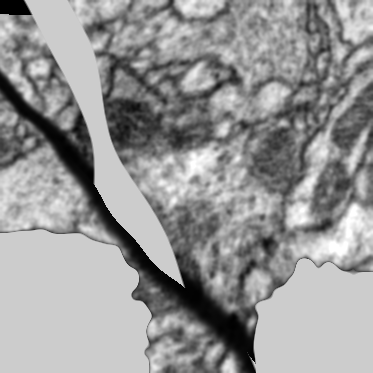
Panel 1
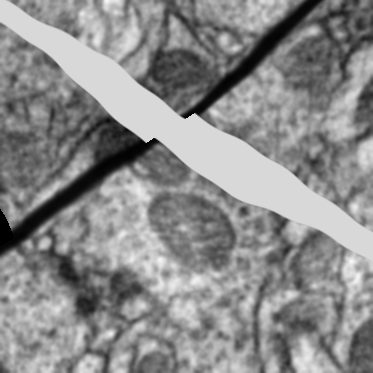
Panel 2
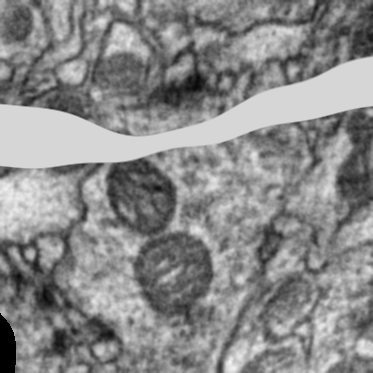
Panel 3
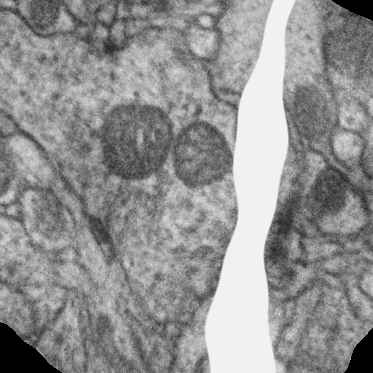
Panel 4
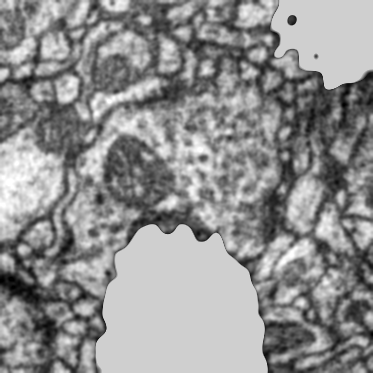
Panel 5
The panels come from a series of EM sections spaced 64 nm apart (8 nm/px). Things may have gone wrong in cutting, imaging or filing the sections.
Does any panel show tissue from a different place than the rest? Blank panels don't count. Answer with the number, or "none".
none

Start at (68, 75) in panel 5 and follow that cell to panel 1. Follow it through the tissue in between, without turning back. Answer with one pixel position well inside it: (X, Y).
(68, 119)

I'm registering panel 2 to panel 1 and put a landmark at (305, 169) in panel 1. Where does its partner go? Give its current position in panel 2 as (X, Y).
(348, 82)

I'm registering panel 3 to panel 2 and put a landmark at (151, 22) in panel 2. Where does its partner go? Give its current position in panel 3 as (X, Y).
(94, 32)

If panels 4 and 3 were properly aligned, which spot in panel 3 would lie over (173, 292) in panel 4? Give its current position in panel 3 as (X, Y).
(269, 134)

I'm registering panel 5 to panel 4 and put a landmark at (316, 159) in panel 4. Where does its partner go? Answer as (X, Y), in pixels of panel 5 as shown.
(98, 105)

